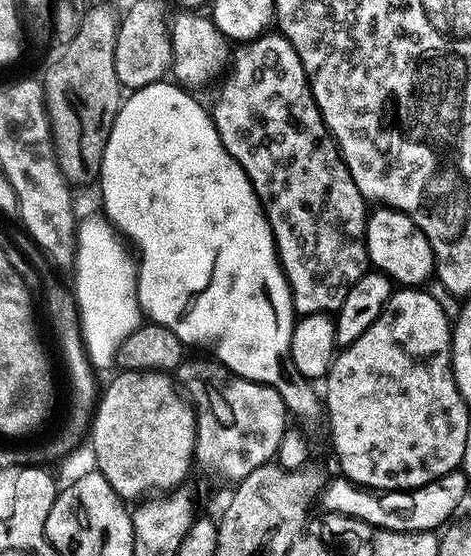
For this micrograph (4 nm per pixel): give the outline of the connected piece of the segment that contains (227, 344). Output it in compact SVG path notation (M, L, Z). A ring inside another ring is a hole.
M161 80L143 86L140 90L131 91L120 103L120 111L110 128L110 136L106 140L106 152L102 156L100 165L98 185L100 185L100 198L104 201L103 213L107 221L111 222L129 243L132 241L140 253L136 272L136 295L140 301L140 309L146 315L148 322L157 322L159 326L170 328L170 332L174 332L174 336L178 336L178 340L183 342L185 347L201 346L202 349L209 350L204 352L211 355L215 361L221 362L224 367L233 370L238 376L251 382L261 382L263 386L272 386L278 392L278 396L282 396L293 419L316 418L319 414L321 417L326 410L321 395L312 387L315 385L309 378L302 376L302 372L294 368L288 351L290 336L296 327L298 315L292 308L292 289L288 286L284 269L280 266L280 257L276 254L276 241L268 218L264 214L264 205L254 192L242 164L238 164L238 160L234 160L234 156L226 152L222 136L218 136L218 128L212 122L209 107L203 106L194 95L187 92L192 93L172 80Z

